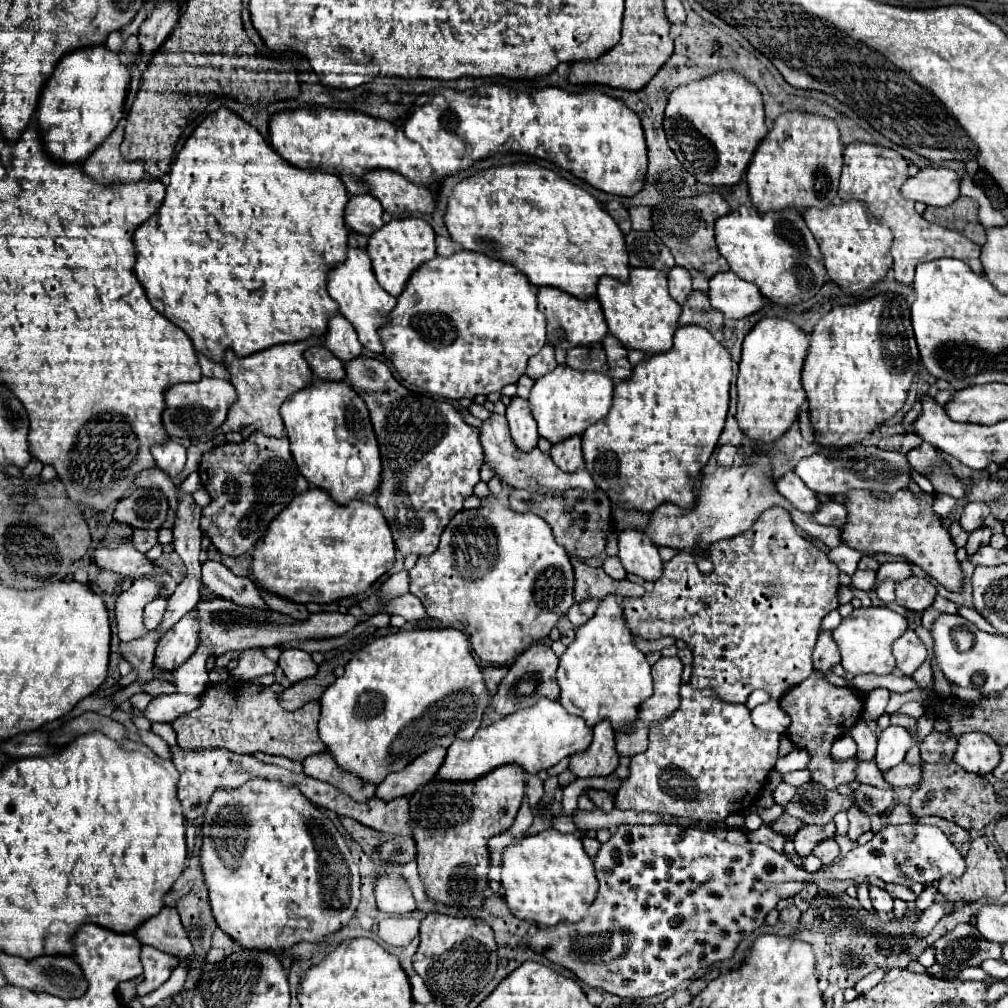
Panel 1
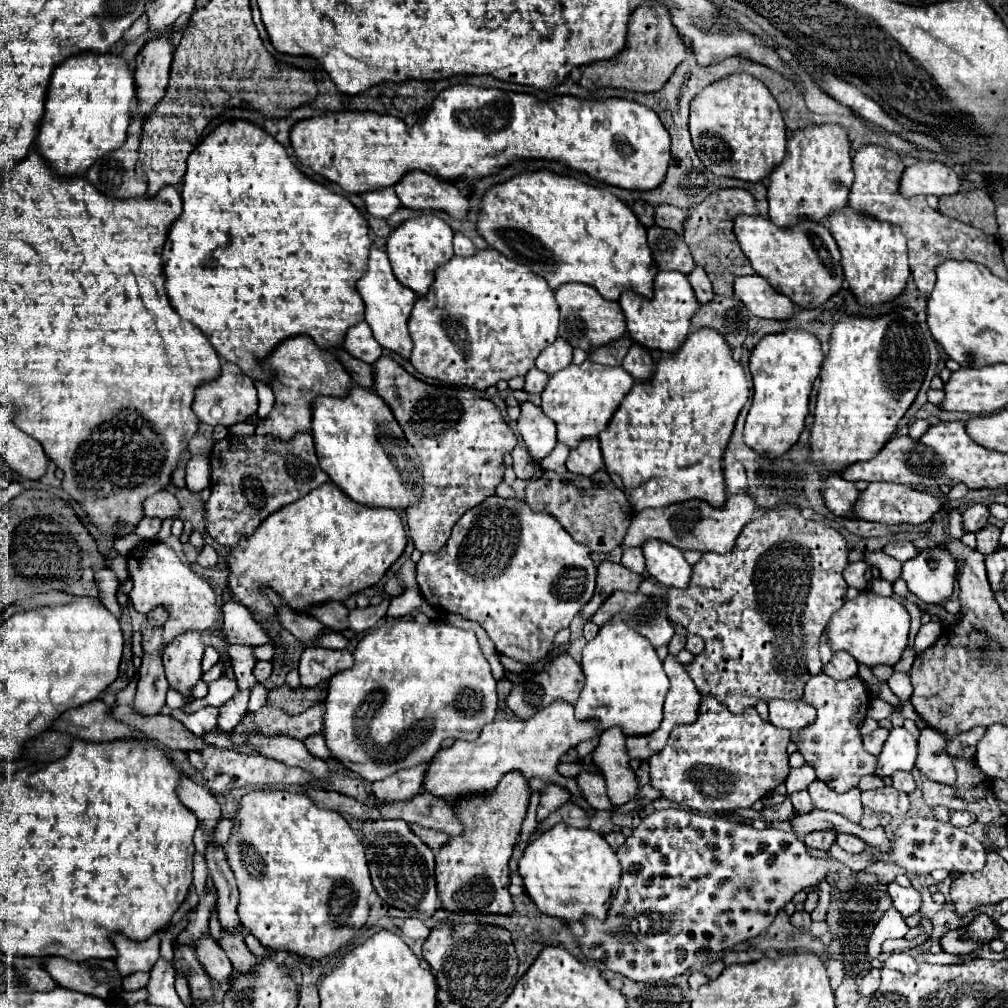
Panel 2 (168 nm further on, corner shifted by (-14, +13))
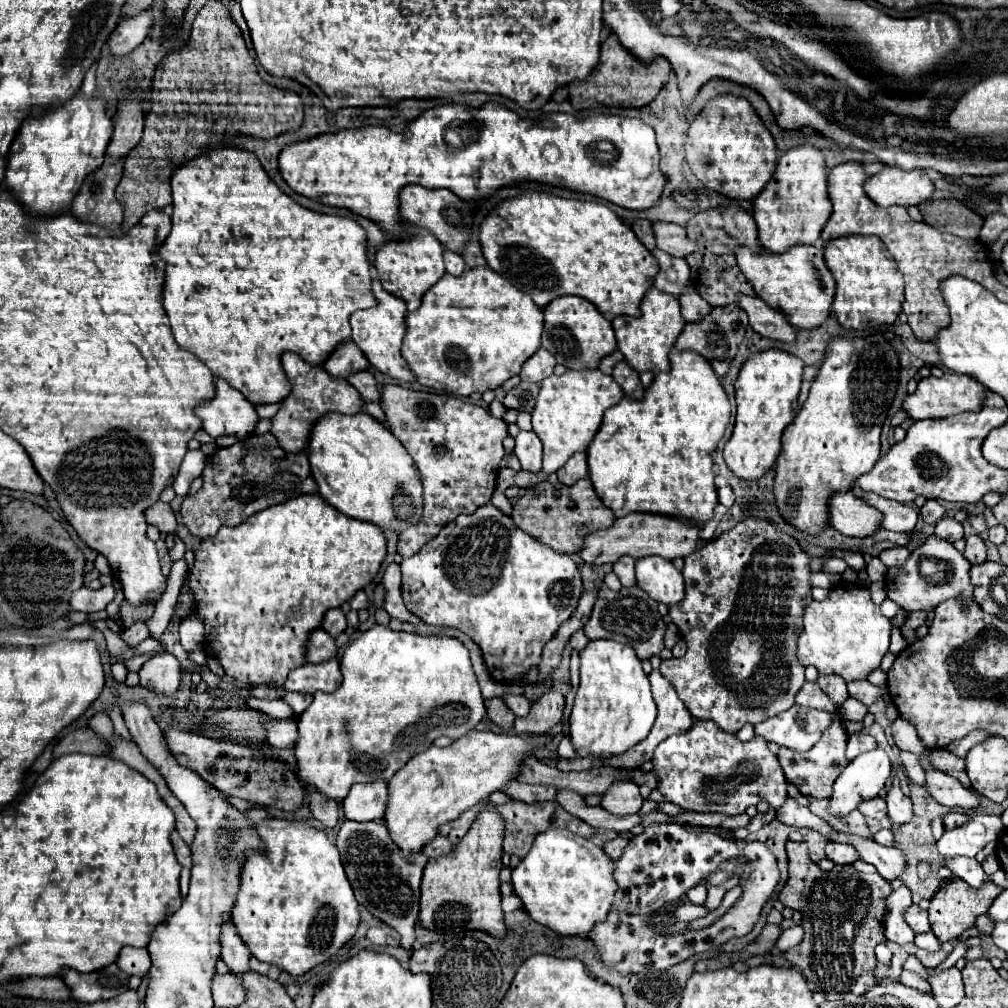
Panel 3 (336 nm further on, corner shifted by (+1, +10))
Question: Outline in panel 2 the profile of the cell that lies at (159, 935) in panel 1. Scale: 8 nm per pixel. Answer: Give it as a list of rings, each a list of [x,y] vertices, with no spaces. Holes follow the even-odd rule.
[[[213,938],[199,940],[195,950],[199,962],[203,964],[203,968],[213,980],[217,980],[219,984],[227,984],[231,980],[233,976],[231,960],[227,960],[227,954],[223,952],[223,948],[219,948],[219,944]]]

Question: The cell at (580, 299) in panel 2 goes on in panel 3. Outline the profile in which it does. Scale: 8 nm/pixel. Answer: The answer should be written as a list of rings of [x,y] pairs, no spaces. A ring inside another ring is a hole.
[[[562,295],[544,307],[542,347],[552,351],[556,361],[568,369],[594,369],[604,355],[616,349],[616,339],[612,323],[590,301],[574,295]]]

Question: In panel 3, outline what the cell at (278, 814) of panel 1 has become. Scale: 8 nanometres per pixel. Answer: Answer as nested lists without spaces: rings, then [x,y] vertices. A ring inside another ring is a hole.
[[[268,817],[256,823],[254,829],[264,843],[264,851],[244,851],[232,923],[256,959],[278,965],[290,975],[302,975],[318,963],[330,959],[352,939],[360,921],[358,901],[354,899],[354,891],[346,879],[338,849],[328,839],[324,829],[312,827],[308,821],[290,821],[282,817]]]

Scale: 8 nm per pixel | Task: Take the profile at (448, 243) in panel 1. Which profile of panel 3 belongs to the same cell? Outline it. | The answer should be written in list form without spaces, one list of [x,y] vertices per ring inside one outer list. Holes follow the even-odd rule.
[[[446,249],[444,251],[444,263],[446,263],[446,271],[452,275],[460,275],[464,271],[464,259],[460,257],[460,253]]]

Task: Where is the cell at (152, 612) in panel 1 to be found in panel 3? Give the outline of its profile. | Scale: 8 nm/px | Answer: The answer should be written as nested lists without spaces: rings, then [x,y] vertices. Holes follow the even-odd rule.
[[[138,621],[134,623],[132,627],[126,627],[122,631],[122,639],[128,643],[128,645],[138,645],[140,641],[144,641],[146,637],[150,637],[150,631],[148,631],[148,625],[144,621]]]

